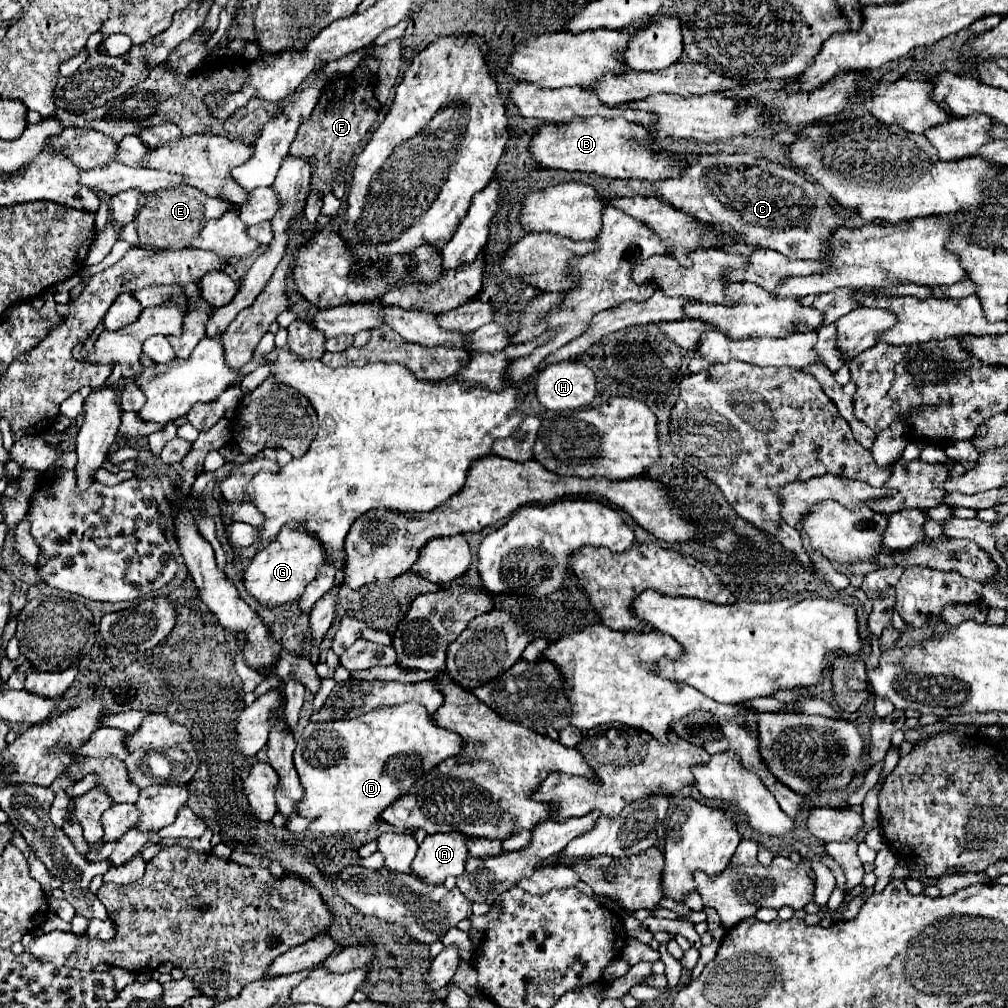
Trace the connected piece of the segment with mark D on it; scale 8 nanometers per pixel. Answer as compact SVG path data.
M405 702L405 704L399 704L399 706L391 706L391 708L379 708L379 710L373 710L369 714L359 716L359 718L353 718L353 720L337 720L337 722L315 722L315 724L309 724L309 726L305 726L305 742L301 742L301 744L305 744L305 746L297 746L297 748L305 748L305 752L295 750L295 754L299 754L299 778L301 778L301 784L305 788L305 798L299 802L297 812L299 812L299 816L305 816L305 818L311 818L313 820L313 824L309 826L309 830L315 832L315 834L321 834L321 832L335 834L335 832L349 832L349 830L367 832L373 826L373 822L377 822L381 818L381 812L387 806L391 806L401 796L409 794L409 790L413 788L413 784L417 782L419 776L423 776L425 772L431 772L437 764L441 764L447 758L457 758L463 752L463 746L465 746L463 738L457 732L445 730L445 728L437 726L433 722L433 718L427 714L427 710L423 708L423 704L417 704L417 702Z

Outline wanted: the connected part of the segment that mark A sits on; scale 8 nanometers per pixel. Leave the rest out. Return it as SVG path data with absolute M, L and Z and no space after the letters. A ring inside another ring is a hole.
M459 832L427 836L417 850L413 872L433 884L443 884L447 876L463 874L469 858L467 840L469 836Z

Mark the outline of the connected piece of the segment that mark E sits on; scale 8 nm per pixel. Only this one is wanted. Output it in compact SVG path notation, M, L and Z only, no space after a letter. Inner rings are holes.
M179 186L171 190L159 190L159 194L145 194L139 202L135 218L119 232L121 240L131 242L139 248L183 248L199 236L205 222L219 218L227 212L227 204L219 198L209 198L193 186Z

